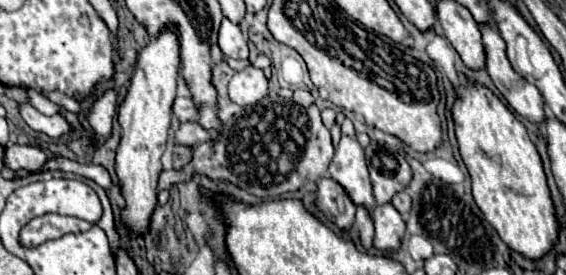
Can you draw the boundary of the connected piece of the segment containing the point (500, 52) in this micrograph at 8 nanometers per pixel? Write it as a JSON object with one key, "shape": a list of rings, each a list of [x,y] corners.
{"shape":[[[479,25],[487,51],[487,73],[499,93],[505,97],[511,111],[519,113],[531,123],[545,123],[545,101],[539,89],[527,79],[519,77],[505,55],[505,41],[493,29]]]}

